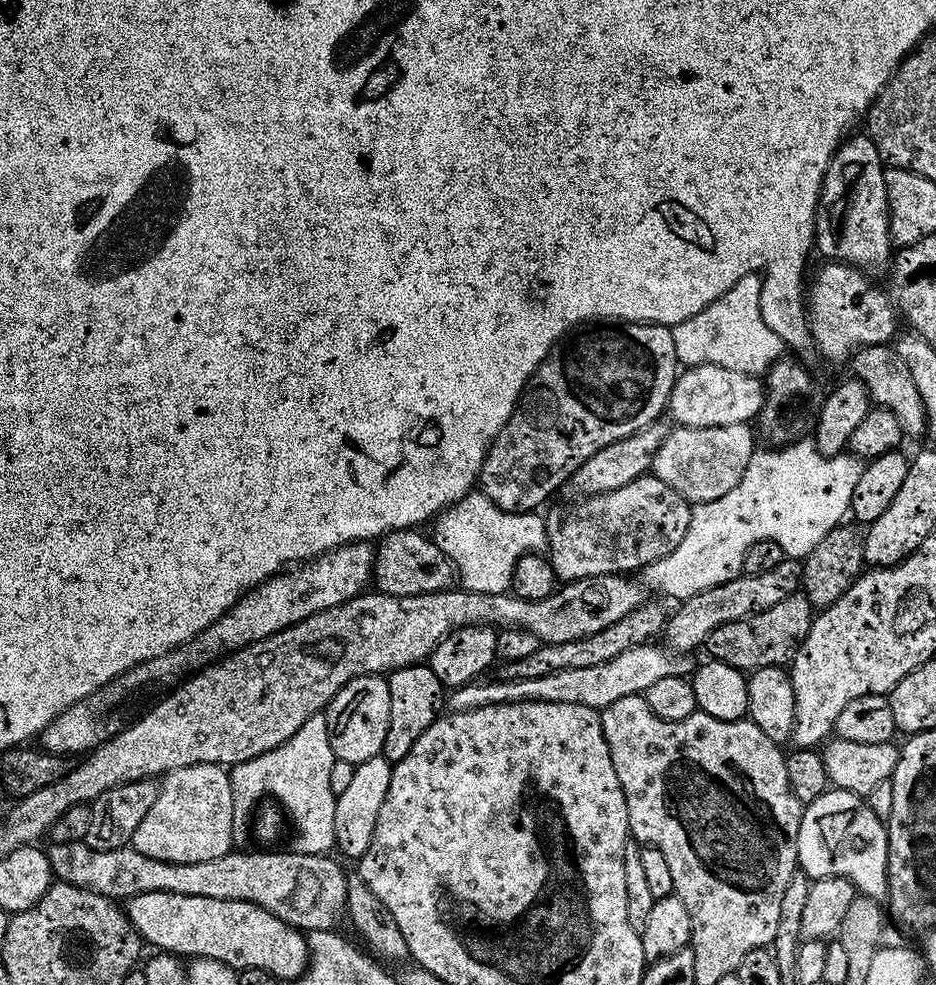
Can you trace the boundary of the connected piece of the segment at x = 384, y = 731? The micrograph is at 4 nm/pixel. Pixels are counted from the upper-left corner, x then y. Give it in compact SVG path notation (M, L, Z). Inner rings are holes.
M363 676L343 689L338 706L346 710L346 722L341 732L334 736L336 758L347 764L365 764L381 755L392 725L392 699L387 679L382 676Z

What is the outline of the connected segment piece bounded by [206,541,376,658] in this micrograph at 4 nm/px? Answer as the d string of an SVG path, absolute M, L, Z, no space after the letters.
M356 541L331 553L319 563L321 565L316 576L322 582L317 590L304 596L298 596L295 586L288 583L287 575L277 574L265 580L259 588L245 595L213 628L208 629L206 641L208 640L209 650L217 652L217 657L224 658L249 645L267 641L272 636L280 636L288 627L310 619L312 614L351 603L359 597L362 590L356 584L356 578L364 578L367 574L369 577L375 565L375 549L375 545L369 541Z

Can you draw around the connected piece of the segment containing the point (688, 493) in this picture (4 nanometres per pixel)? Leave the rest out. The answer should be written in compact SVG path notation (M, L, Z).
M747 424L708 429L677 427L669 431L662 450L658 450L652 472L688 504L695 506L726 498L726 494L742 482L757 451L757 433Z

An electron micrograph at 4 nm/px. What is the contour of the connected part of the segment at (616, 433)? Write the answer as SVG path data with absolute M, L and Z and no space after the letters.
M663 324L593 328L596 328L593 332L565 338L553 348L529 380L515 414L508 419L507 426L497 432L488 449L478 484L492 503L506 513L535 513L543 509L553 499L551 496L571 476L573 479L598 450L606 450L606 446L614 446L614 442L622 442L646 430L669 411L678 377L672 328Z

